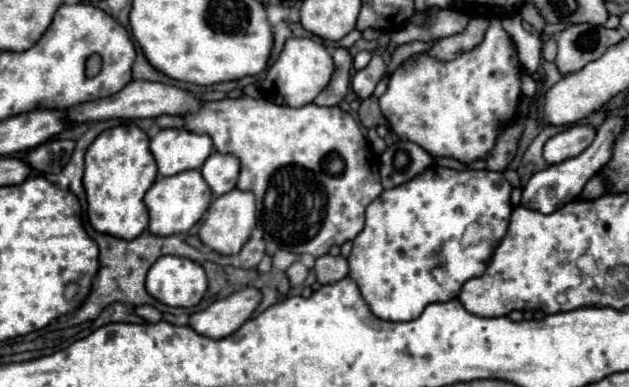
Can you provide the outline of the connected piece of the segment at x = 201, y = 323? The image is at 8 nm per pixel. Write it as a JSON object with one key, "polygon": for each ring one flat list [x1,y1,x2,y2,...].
{"polygon":[[244,287,226,299,214,301,206,309,194,313,190,317,190,327,198,331,200,335,222,339,226,335,232,335,260,305,262,293,256,287]]}

